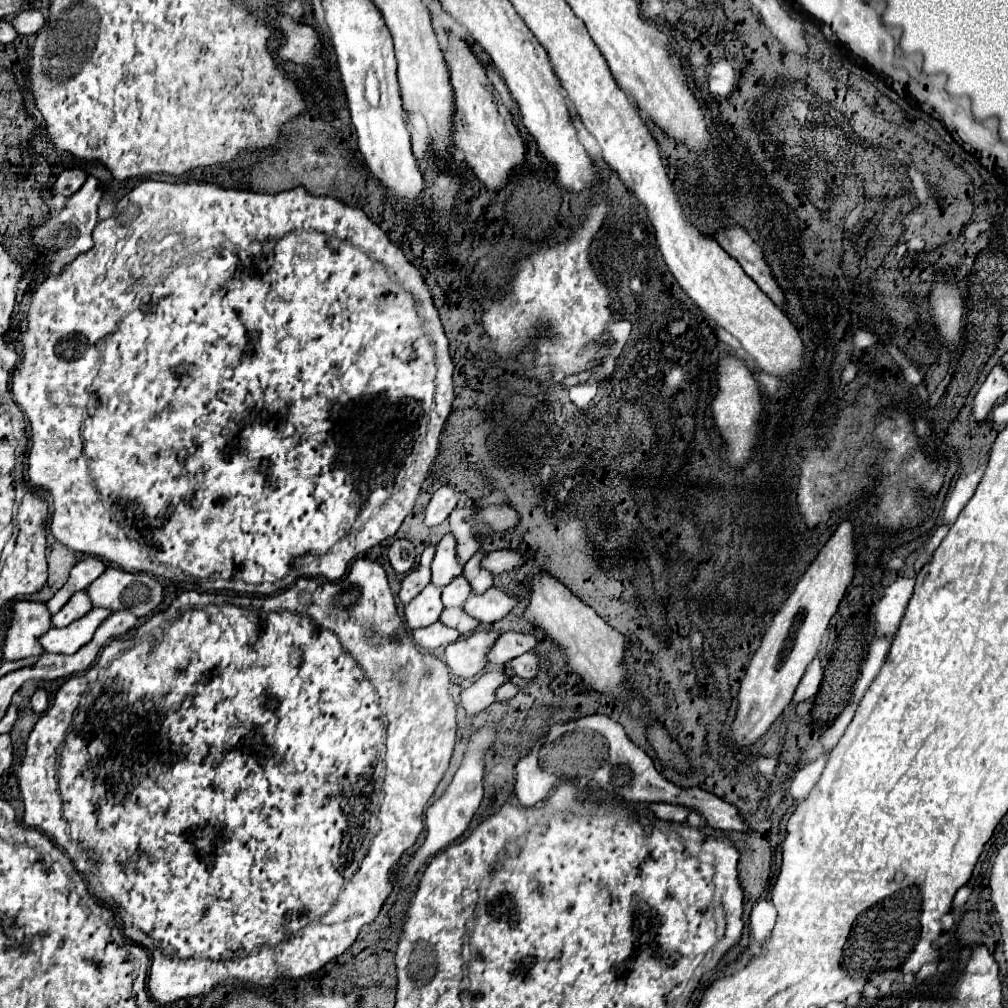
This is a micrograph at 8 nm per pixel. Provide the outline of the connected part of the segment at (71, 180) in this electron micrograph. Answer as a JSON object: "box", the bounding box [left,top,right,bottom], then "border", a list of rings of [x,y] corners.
{"box":[51,168,87,196],"border":[[[65,168],[57,176],[51,192],[63,194],[63,196],[71,196],[71,194],[75,194],[83,186],[85,178],[87,178],[87,172],[83,168]]]}

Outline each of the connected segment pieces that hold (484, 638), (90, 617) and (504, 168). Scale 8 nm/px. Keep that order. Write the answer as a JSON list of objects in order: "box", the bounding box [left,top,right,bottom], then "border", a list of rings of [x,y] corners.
[{"box":[445,632,497,678],"border":[[[475,632],[455,640],[445,648],[445,664],[459,678],[473,678],[485,668],[485,654],[497,636],[497,632]]]},{"box":[39,608,111,654],"border":[[[93,608],[91,612],[87,612],[85,616],[81,616],[65,628],[51,628],[51,632],[45,632],[45,636],[41,636],[39,644],[45,652],[51,654],[75,654],[83,644],[87,644],[93,638],[97,626],[109,614],[111,612],[105,608]]]},{"box":[445,34,525,194],"border":[[[449,34],[449,48],[445,60],[451,70],[451,84],[455,90],[455,146],[463,152],[465,164],[477,180],[493,194],[501,192],[515,168],[525,164],[525,140],[517,130],[513,116],[501,102],[499,92],[489,82],[483,64],[473,56],[469,46],[457,36]]]}]

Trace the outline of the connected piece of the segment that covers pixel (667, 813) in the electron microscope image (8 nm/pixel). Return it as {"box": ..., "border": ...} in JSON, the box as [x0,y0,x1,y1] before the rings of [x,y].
{"box":[649,804,691,822],"border":[[[649,804],[649,810],[655,814],[655,818],[671,822],[685,822],[691,812],[683,806],[673,806],[673,804]]]}

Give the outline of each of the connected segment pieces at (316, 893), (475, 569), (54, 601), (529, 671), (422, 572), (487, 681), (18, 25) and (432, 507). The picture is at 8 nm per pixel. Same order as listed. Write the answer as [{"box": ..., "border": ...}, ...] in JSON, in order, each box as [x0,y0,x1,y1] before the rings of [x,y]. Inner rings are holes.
[{"box":[17,560,457,1004],"border":[[[355,560],[351,564],[349,574],[343,576],[339,582],[299,578],[289,590],[269,596],[265,600],[269,602],[263,606],[265,610],[263,612],[255,608],[239,608],[233,604],[207,606],[209,604],[207,594],[185,592],[167,610],[161,610],[149,616],[147,622],[135,628],[135,634],[133,634],[135,644],[129,650],[125,650],[121,656],[117,656],[109,666],[99,668],[99,676],[97,676],[97,670],[91,670],[87,674],[73,676],[67,682],[63,682],[63,686],[55,694],[51,708],[47,708],[47,712],[43,712],[37,724],[33,726],[27,738],[27,754],[17,772],[23,806],[25,806],[23,810],[25,826],[31,826],[47,834],[67,854],[69,850],[75,850],[75,842],[69,838],[69,824],[77,826],[75,830],[79,836],[77,836],[75,868],[87,880],[89,892],[101,904],[111,906],[115,914],[123,920],[125,936],[139,942],[145,950],[151,950],[149,952],[151,968],[149,968],[147,986],[153,1000],[159,1004],[171,1004],[175,1000],[189,998],[189,996],[203,996],[227,982],[241,982],[249,986],[271,988],[277,982],[301,980],[303,976],[317,972],[329,960],[343,954],[355,942],[359,930],[365,924],[373,922],[383,902],[391,894],[393,884],[389,880],[389,874],[393,866],[399,862],[401,854],[407,848],[411,848],[417,836],[421,834],[423,810],[429,798],[433,796],[437,784],[445,776],[449,768],[451,752],[455,746],[457,720],[455,720],[455,706],[449,694],[449,670],[439,658],[435,658],[433,654],[419,652],[419,648],[413,644],[411,634],[407,634],[405,624],[397,616],[387,574],[377,562]],[[303,590],[311,592],[313,596],[313,602],[309,606],[303,606],[297,598],[297,594]],[[59,750],[61,750],[61,760],[55,776],[55,760],[59,756]],[[383,760],[385,760],[385,774],[373,774],[377,772],[377,764],[383,764]]]},{"box":[463,554,493,594],"border":[[[475,554],[465,566],[463,566],[463,578],[467,578],[473,594],[483,594],[487,588],[493,586],[493,574],[479,568],[481,554]]]},{"box":[45,558,105,614],"border":[[[85,558],[83,562],[79,562],[73,570],[71,570],[71,576],[69,580],[65,582],[63,588],[57,590],[57,594],[53,594],[51,600],[45,602],[45,606],[49,608],[51,614],[59,612],[61,606],[79,590],[85,590],[97,576],[101,576],[105,570],[105,564],[99,560],[99,558]]]},{"box":[509,652,539,680],"border":[[[527,652],[527,654],[521,654],[521,656],[513,658],[509,662],[509,666],[511,666],[513,674],[517,674],[519,678],[529,680],[529,678],[533,678],[537,674],[537,662],[539,662],[539,658],[535,654]]]},{"box":[399,548,435,604],"border":[[[425,548],[419,564],[407,572],[407,576],[403,578],[401,582],[401,588],[399,588],[399,600],[403,604],[409,604],[431,580],[431,560],[433,560],[433,554],[435,554],[435,548]]]},{"box":[455,670,505,718],"border":[[[491,670],[483,674],[479,680],[475,680],[469,688],[461,690],[455,706],[463,708],[467,718],[473,718],[495,702],[495,688],[501,686],[503,682],[505,682],[505,674]]]},{"box":[13,10,45,36],"border":[[[23,10],[15,16],[13,26],[21,36],[31,36],[37,34],[41,26],[45,26],[45,16],[39,10]]]},{"box":[425,486,457,526],"border":[[[441,486],[433,498],[427,504],[425,510],[425,524],[427,526],[437,526],[441,524],[457,506],[457,494],[449,486]]]}]

